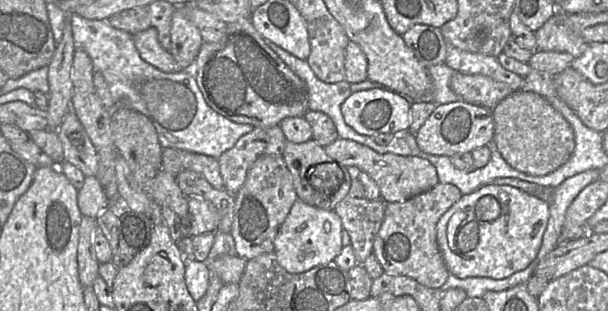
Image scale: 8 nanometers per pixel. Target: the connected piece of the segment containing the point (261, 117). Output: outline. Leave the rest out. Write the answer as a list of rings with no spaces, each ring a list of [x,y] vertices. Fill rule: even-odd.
[[[250,18],[227,23],[219,41],[203,43],[191,66],[191,73],[206,103],[215,112],[236,123],[267,128],[279,125],[287,117],[304,116],[308,111],[307,84],[268,46]]]

